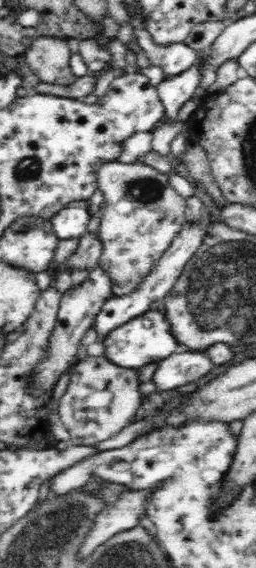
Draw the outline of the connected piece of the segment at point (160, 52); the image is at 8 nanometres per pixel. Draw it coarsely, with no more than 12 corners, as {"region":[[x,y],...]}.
{"region":[[133,20],[138,48],[166,76],[194,66],[186,41],[160,43]]}

